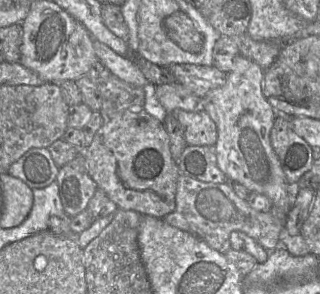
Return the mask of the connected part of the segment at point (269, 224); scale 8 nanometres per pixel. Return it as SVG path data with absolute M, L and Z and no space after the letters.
M180 174L176 190L176 208L163 219L171 226L186 231L209 247L226 254L231 249L230 234L240 231L258 242L268 252L281 246L280 233L286 227L284 212L276 212L272 207L269 212L260 212L250 207L234 191L230 182L206 183Z

